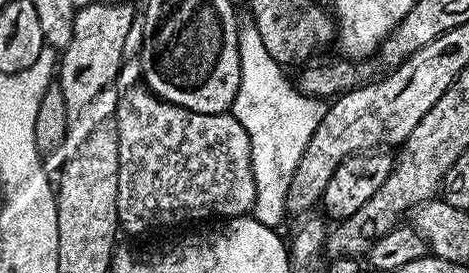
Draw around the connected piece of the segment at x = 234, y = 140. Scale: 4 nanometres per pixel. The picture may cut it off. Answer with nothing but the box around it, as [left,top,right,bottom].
[117,18,255,235]

